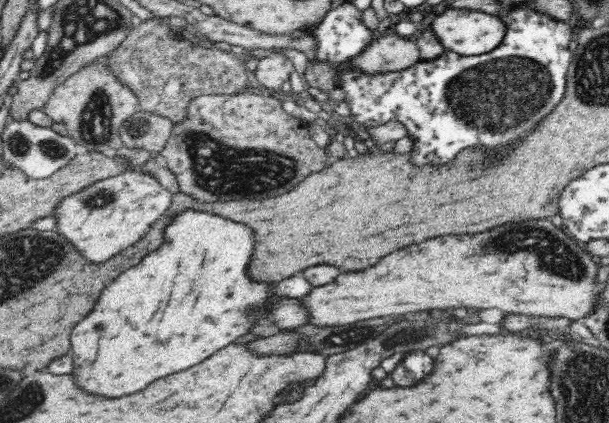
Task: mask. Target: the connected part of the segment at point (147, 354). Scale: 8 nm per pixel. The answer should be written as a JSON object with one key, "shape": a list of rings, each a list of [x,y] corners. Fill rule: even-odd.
{"shape":[[[192,208],[182,210],[173,217],[173,220],[164,228],[163,244],[155,249],[152,253],[146,254],[135,266],[126,269],[122,275],[118,275],[102,293],[100,299],[96,301],[94,309],[90,311],[90,315],[86,315],[72,333],[72,359],[74,359],[74,375],[80,387],[84,387],[90,393],[98,393],[98,395],[106,395],[106,397],[122,397],[124,393],[134,393],[144,389],[150,381],[166,377],[170,373],[178,373],[182,369],[188,369],[200,361],[204,361],[206,357],[210,357],[212,353],[217,353],[219,349],[225,348],[227,345],[234,344],[234,341],[242,335],[246,335],[252,325],[254,325],[254,313],[256,309],[262,307],[262,303],[266,299],[270,299],[270,283],[256,283],[248,277],[248,265],[250,265],[250,257],[254,253],[254,233],[250,227],[240,225],[236,221],[218,217],[218,215],[210,215],[202,211],[194,211]]]}

